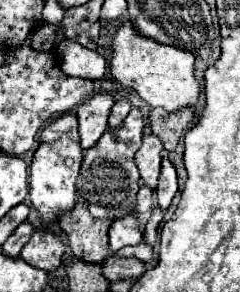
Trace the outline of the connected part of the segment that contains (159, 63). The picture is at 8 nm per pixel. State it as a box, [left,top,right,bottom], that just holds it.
[111,20,199,112]

